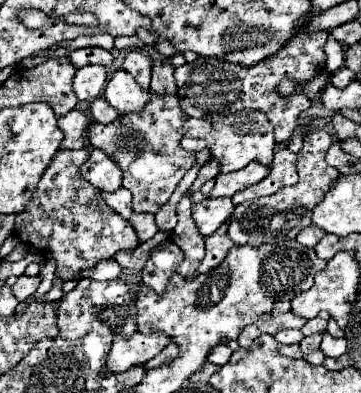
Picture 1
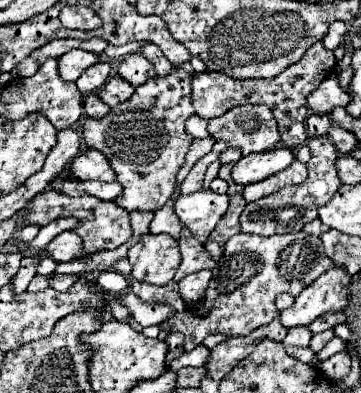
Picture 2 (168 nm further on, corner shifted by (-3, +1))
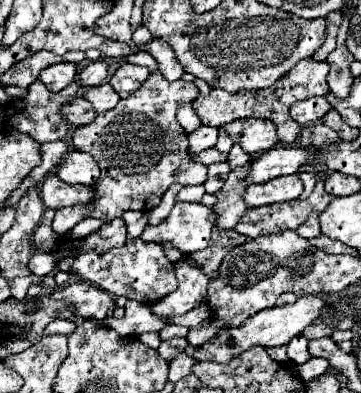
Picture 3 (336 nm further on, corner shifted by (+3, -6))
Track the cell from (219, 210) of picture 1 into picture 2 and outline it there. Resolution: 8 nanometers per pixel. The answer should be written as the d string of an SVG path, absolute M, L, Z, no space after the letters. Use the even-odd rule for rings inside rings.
M199 190L187 196L179 196L175 202L175 214L185 228L203 244L207 236L215 230L217 222L227 212L227 194L217 194L213 190Z

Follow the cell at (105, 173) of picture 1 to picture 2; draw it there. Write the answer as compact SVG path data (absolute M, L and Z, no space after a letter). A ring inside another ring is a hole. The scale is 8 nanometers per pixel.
M87 150L79 154L71 162L69 174L77 180L103 180L103 182L115 180L115 172L111 170L107 158L99 150Z

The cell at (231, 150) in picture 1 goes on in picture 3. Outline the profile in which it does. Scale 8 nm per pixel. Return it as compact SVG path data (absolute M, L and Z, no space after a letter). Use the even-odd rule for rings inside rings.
M237 119L223 125L223 131L233 139L233 143L241 145L241 149L249 155L269 151L277 145L275 125L267 119Z

